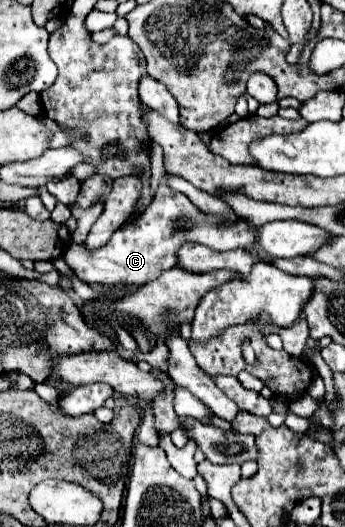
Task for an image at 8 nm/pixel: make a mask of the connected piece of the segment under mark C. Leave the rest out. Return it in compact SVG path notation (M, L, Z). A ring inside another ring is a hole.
M160 185L150 207L146 207L142 215L126 221L118 231L114 231L114 235L108 239L104 247L88 251L84 245L72 243L64 253L64 259L84 283L102 283L108 287L126 283L138 287L156 279L162 271L176 267L178 251L188 241L202 243L216 251L228 251L236 247L246 249L254 245L256 229L246 219L240 217L234 223L226 225L224 219L200 211L184 193Z

